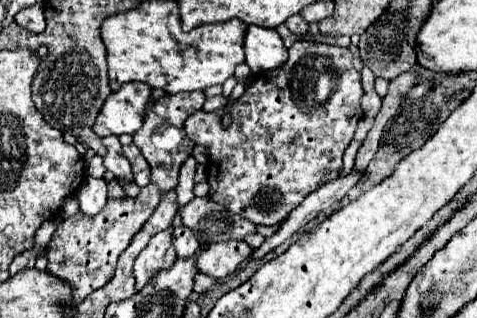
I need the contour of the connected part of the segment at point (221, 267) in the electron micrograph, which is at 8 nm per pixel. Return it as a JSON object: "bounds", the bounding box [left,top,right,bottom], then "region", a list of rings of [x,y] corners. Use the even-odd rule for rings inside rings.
{"bounds":[196,240,254,280],"region":[[[244,240],[210,244],[208,248],[204,248],[198,254],[196,268],[198,268],[200,274],[222,280],[228,274],[232,274],[244,260],[248,260],[252,256],[252,252],[254,250]]]}

